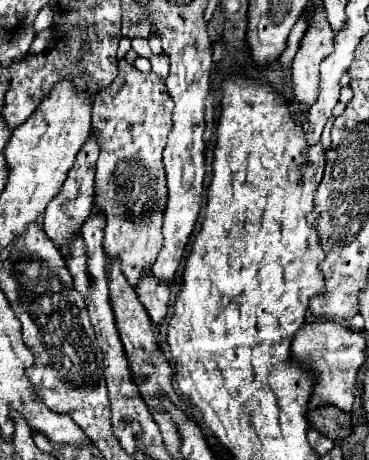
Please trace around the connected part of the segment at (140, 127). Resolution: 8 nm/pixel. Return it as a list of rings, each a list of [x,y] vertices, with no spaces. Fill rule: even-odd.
[[[126,59],[118,61],[116,79],[94,95],[92,101],[92,129],[98,133],[100,157],[96,167],[96,205],[106,213],[104,229],[104,251],[110,259],[118,257],[122,263],[122,273],[130,285],[138,285],[144,273],[150,273],[154,257],[162,247],[162,209],[166,207],[166,175],[162,165],[162,151],[166,147],[166,137],[172,129],[172,109],[174,101],[166,91],[166,83],[154,71],[142,73]]]

